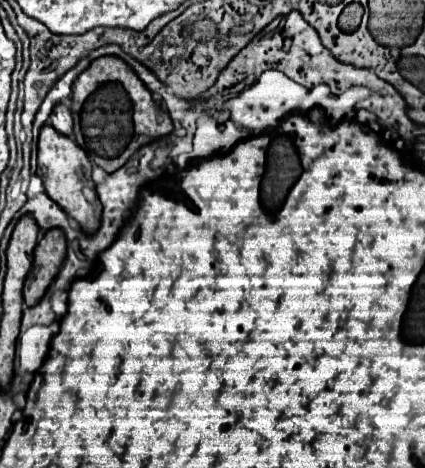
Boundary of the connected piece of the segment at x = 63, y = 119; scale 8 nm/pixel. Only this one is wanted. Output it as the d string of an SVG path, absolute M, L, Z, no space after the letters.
M58 104L50 116L50 124L64 136L72 136L72 116L64 104Z

